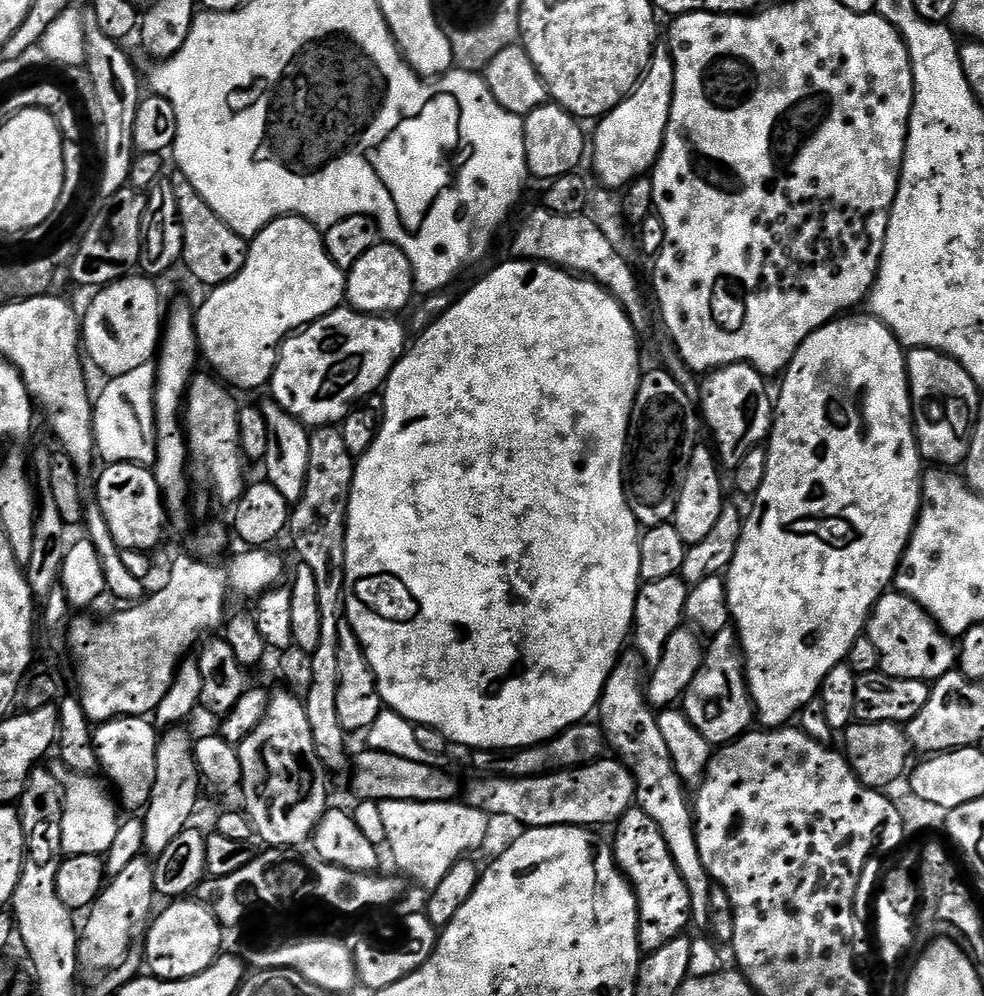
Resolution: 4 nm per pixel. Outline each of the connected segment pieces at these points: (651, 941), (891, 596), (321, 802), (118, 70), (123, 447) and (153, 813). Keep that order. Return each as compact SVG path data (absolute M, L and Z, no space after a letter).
M633 806L629 812L615 825L616 840L611 841L612 852L616 855L616 867L632 884L632 889L640 911L640 947L645 953L653 952L666 946L666 942L674 942L674 938L685 935L692 924L690 910L690 890L686 890L686 882L682 882L682 874L678 874L678 866L674 866L674 858L670 858L670 850L666 846L666 838L662 838L662 830L646 815L642 809Z
M889 590L878 598L878 602L872 607L872 613L868 615L866 634L870 638L870 642L874 642L874 647L878 650L880 671L886 673L887 676L934 682L957 667L958 648L953 637L947 636L932 621L930 614L926 614L926 610L922 610L922 606L918 606L918 602L914 602L901 592Z
M291 690L273 691L268 697L266 714L249 736L238 745L242 762L240 788L244 792L243 811L248 813L253 833L265 840L268 848L296 850L299 844L307 845L316 833L318 822L330 807L328 801L328 779L330 773L314 750L314 734L310 730L310 718L306 718L304 700Z
M91 6L83 9L84 33L86 34L86 54L84 64L94 82L94 91L98 94L98 123L104 131L104 169L100 172L101 197L118 194L118 190L129 187L128 179L132 162L137 155L134 142L134 118L138 118L138 106L142 99L140 76L132 65L132 60L123 52L115 40L106 38L102 26L98 26L98 14Z
M156 365L138 366L130 374L111 377L97 395L92 410L96 451L104 464L143 464L156 462Z
M172 726L168 732L159 737L156 745L158 770L154 774L154 790L152 801L143 813L145 842L143 851L155 858L182 834L182 830L193 823L192 815L196 812L196 803L200 800L200 784L202 777L196 765L196 746L194 736L187 732L187 727Z

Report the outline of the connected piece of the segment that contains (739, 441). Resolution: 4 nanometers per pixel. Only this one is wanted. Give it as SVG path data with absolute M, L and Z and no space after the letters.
M728 364L703 377L700 385L698 411L703 427L712 435L711 443L719 463L725 469L735 470L738 462L767 441L774 419L774 400L768 397L765 377L748 364Z

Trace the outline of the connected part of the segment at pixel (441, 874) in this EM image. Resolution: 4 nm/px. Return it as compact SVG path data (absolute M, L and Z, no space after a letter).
M393 800L379 801L382 810L382 823L386 825L386 838L388 839L387 851L392 851L392 860L401 868L409 881L421 884L425 890L431 890L450 874L450 866L454 866L459 860L465 859L488 836L488 824L490 818L482 810L471 808L466 802L449 802L446 804L405 804Z

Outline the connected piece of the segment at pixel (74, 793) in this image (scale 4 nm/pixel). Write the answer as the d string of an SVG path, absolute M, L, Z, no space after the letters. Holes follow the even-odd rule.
M64 770L59 773L60 786L64 789L64 810L62 812L62 850L65 856L104 856L117 837L122 823L116 817L117 805L103 783L99 784L95 775L86 772ZM108 792L109 796L108 797ZM112 800L113 804L112 805Z

